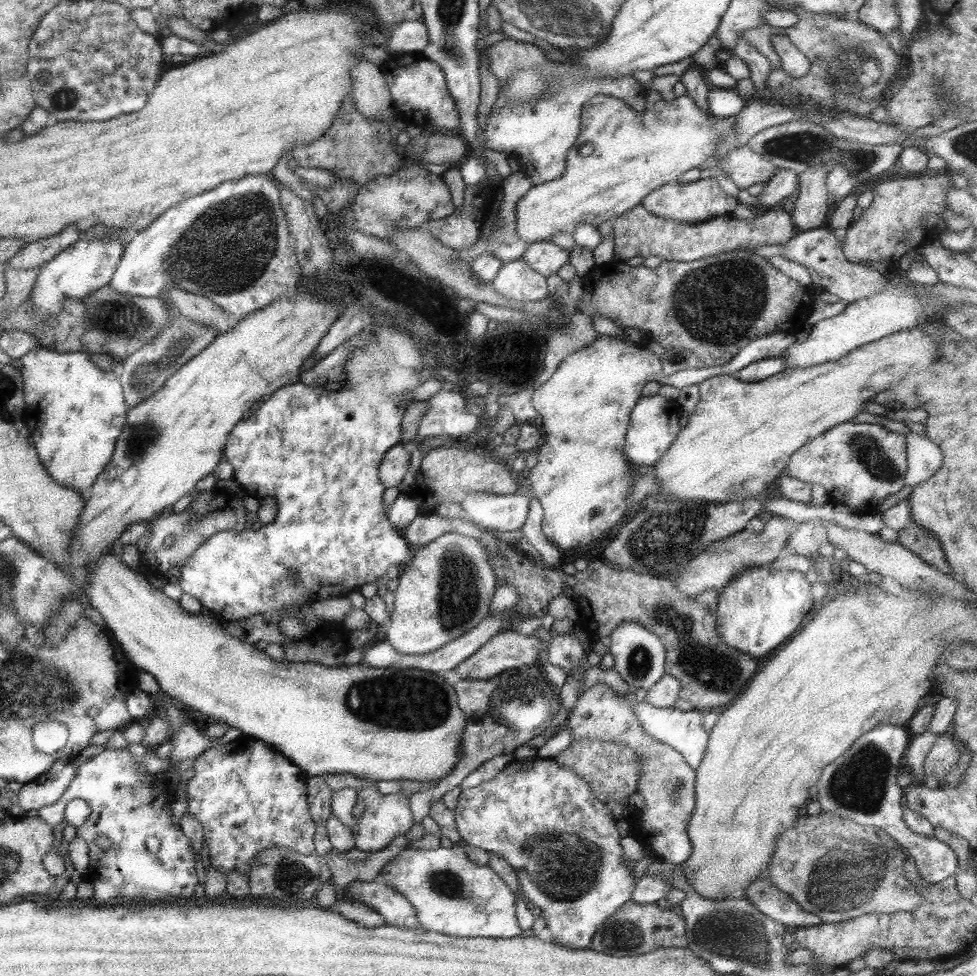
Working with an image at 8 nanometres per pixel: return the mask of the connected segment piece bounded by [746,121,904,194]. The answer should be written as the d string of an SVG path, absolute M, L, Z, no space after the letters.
M791 121L781 125L771 126L754 134L746 146L759 154L761 158L779 169L792 170L799 174L808 168L822 167L829 172L837 163L843 164L852 180L851 192L855 194L867 190L869 180L879 176L895 162L903 151L900 144L870 146L864 143L851 143L829 136L828 132L817 124L809 121Z

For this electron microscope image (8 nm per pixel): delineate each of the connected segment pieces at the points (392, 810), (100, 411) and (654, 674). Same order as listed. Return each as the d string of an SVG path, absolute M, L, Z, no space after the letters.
M366 781L366 786L356 789L356 823L351 828L354 848L362 853L375 853L383 849L394 837L407 836L412 826L408 798L401 792L381 795L376 791L375 782Z
M37 346L35 349L31 349L29 352L23 354L23 357L19 358L21 363L20 372L22 382L22 397L24 406L23 419L26 424L27 430L29 430L29 438L34 444L34 449L38 454L38 459L41 461L43 468L46 468L47 474L54 479L57 484L61 484L63 488L71 488L76 490L82 495L82 492L86 488L90 488L93 481L97 478L97 475L106 468L107 461L111 458L114 451L115 441L123 428L125 420L125 413L128 409L124 403L122 397L122 390L117 372L104 371L97 368L97 366L91 363L91 358L87 352L55 352L54 349L44 349L41 346Z
M621 623L609 635L611 641L607 651L613 658L612 669L619 674L631 691L651 688L664 675L664 646L651 630L634 623Z

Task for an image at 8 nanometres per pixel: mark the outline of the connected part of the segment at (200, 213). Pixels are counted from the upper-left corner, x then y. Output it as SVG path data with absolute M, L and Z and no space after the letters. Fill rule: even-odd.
M255 174L244 176L237 180L222 182L213 190L209 190L209 192L203 192L199 196L191 196L191 198L179 202L179 204L173 204L171 208L167 208L167 212L157 216L155 221L151 222L147 228L137 231L133 238L124 246L118 265L107 285L112 288L112 291L117 291L119 294L151 298L162 296L163 292L168 290L168 288L179 288L183 292L208 298L213 304L216 304L225 312L233 314L239 320L260 308L265 308L268 304L273 304L274 300L280 296L293 296L296 290L298 290L301 278L300 270L294 255L294 248L291 245L291 236L285 224L286 219L278 201L278 184L271 176Z

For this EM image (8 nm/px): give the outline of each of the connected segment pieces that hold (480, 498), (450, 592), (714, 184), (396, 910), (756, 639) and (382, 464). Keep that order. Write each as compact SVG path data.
M469 492L460 501L463 519L475 523L479 529L511 532L524 525L529 497L527 494L501 494L489 492Z
M445 532L429 544L413 548L409 566L398 576L399 584L393 592L394 600L387 622L388 628L385 630L385 641L395 652L415 656L433 652L446 642L465 635L488 616L488 606L498 587L495 578L485 549L473 537Z
M713 177L696 180L692 183L679 184L677 182L662 184L646 194L640 205L651 215L675 223L701 223L714 217L721 217L732 212L738 202L734 196L724 193L718 181Z
M379 880L371 882L352 882L349 890L361 903L383 918L385 925L397 928L415 928L418 920L411 903L403 895L395 892L391 886Z
M769 565L745 569L735 579L729 580L727 585L718 592L716 607L716 628L719 641L729 648L734 648L743 654L749 654L753 658L761 658L769 654L771 650L779 648L795 628L800 628L807 612L815 606L811 597L811 582L805 579L803 574L795 571L771 570Z
M401 445L391 446L379 461L378 477L385 488L398 488L403 474L407 470L408 448Z

